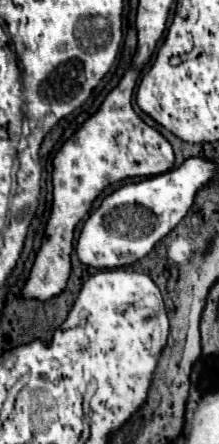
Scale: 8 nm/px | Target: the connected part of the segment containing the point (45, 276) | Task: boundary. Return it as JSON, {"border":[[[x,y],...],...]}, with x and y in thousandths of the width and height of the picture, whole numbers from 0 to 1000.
{"border":[[[589,153],[543,189],[479,216],[452,248],[361,284],[342,311],[260,338],[242,356],[242,464],[205,514],[205,545],[187,550],[132,626],[96,653],[105,671],[224,676],[297,649],[324,617],[333,518],[416,473],[425,450],[470,423],[589,396],[708,396],[790,378],[799,347],[772,315],[708,288],[671,284],[607,248],[598,225],[626,171],[635,158]]]}

